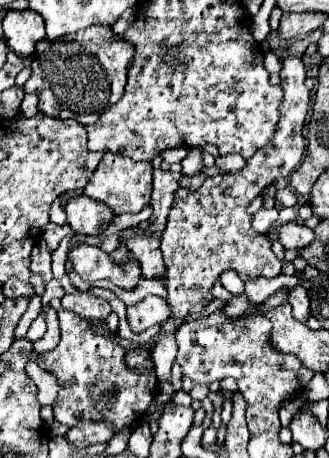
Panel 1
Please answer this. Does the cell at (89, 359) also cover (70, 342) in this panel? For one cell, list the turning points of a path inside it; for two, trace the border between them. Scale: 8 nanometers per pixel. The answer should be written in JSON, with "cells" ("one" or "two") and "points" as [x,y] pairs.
{"cells":"one","points":[[77,353]]}

